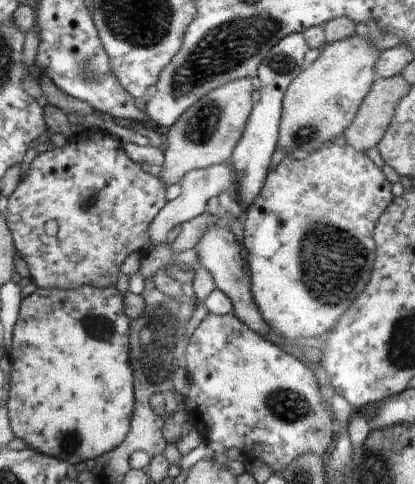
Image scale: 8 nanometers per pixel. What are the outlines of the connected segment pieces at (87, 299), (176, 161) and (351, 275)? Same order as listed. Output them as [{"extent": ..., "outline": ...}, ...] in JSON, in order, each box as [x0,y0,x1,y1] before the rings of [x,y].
[{"extent":[7,286,134,467],"outline":[[[80,286],[75,289],[44,289],[37,287],[32,294],[22,298],[20,314],[12,332],[10,372],[10,395],[7,406],[9,425],[14,438],[20,438],[36,452],[66,461],[74,466],[81,467],[86,460],[96,460],[99,456],[120,447],[126,434],[130,430],[132,414],[134,414],[134,382],[133,372],[128,358],[128,332],[130,320],[124,314],[124,296],[116,287],[96,288],[95,286]]]},{"extent":[155,78,253,188],"outline":[[[250,78],[232,80],[216,88],[200,103],[189,108],[176,123],[162,132],[166,149],[165,164],[155,174],[164,180],[166,188],[180,183],[184,174],[196,169],[207,169],[215,164],[229,164],[237,144],[244,137],[248,116],[253,112],[252,82]]]},{"extent":[242,142,390,340],"outline":[[[331,142],[326,148],[311,152],[301,160],[286,155],[270,171],[261,195],[246,208],[242,221],[244,246],[250,256],[250,272],[253,273],[253,298],[272,330],[278,330],[284,338],[293,340],[312,336],[320,338],[336,326],[344,308],[350,306],[366,286],[368,276],[373,274],[376,258],[374,227],[390,204],[390,182],[366,154],[353,146]]]}]

